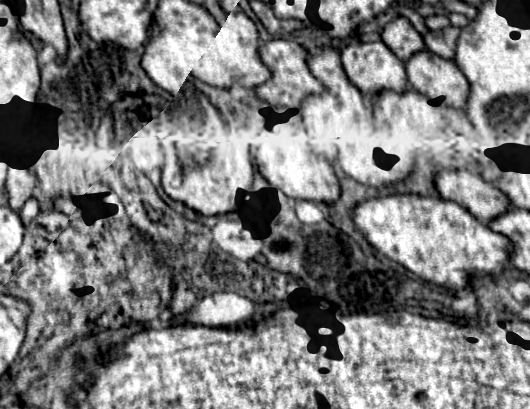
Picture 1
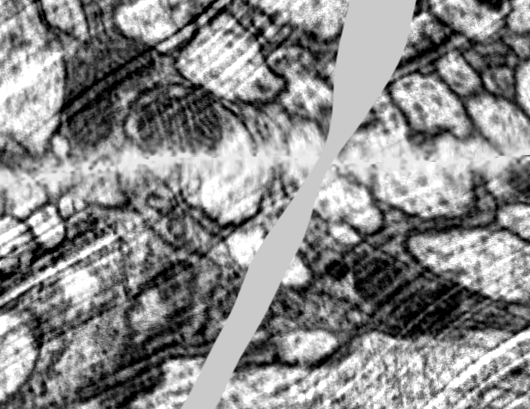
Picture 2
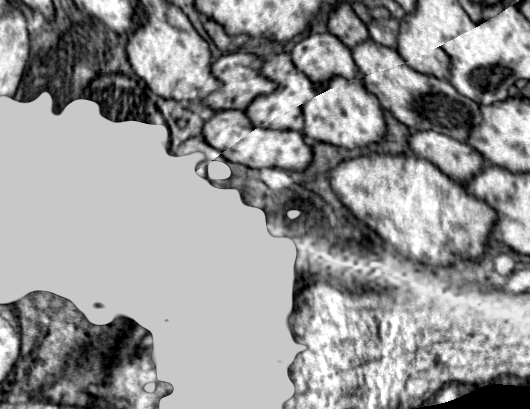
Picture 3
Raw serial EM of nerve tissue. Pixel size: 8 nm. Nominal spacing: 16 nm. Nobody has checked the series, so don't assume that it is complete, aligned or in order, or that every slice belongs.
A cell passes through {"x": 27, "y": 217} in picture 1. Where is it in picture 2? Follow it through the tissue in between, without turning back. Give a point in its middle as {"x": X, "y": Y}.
{"x": 65, "y": 205}

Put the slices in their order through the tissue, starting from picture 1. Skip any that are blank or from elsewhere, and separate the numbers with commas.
1, 3, 2

